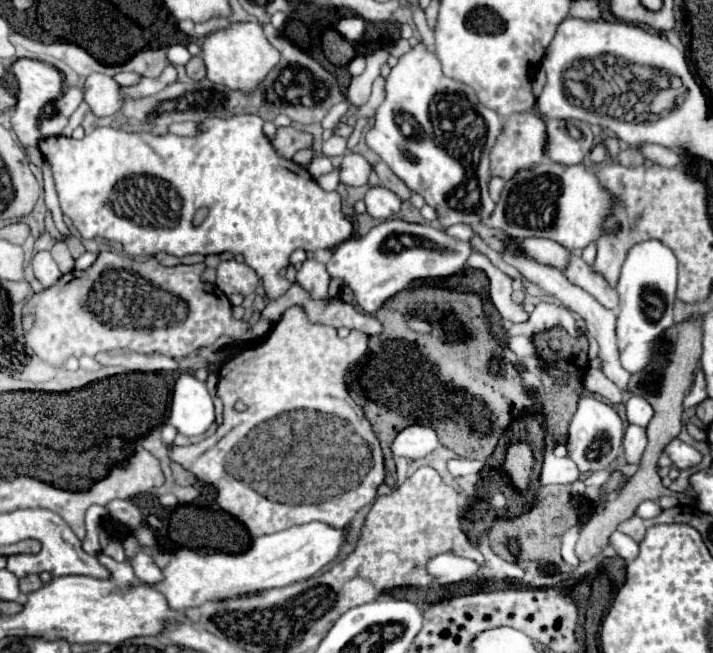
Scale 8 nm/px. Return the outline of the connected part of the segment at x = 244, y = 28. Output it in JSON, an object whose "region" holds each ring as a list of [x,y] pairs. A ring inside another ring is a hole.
{"region":[[[229,23],[227,27],[205,35],[201,55],[207,65],[207,79],[243,93],[251,93],[279,63],[279,51],[267,41],[259,23]]]}

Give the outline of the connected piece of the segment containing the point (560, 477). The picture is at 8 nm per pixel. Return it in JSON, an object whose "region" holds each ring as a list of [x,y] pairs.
{"region":[[[545,453],[543,467],[539,475],[541,485],[553,485],[553,483],[573,483],[579,479],[579,469],[569,457],[555,457],[553,453]]]}

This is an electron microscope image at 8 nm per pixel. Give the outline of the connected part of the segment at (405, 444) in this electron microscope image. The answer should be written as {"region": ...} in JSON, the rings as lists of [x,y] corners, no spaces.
{"region":[[[411,425],[405,427],[393,441],[391,451],[395,457],[407,457],[407,459],[423,459],[431,451],[439,447],[439,439],[431,427],[423,425]]]}

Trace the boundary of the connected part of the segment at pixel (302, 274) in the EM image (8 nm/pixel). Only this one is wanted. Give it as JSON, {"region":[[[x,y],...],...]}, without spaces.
{"region":[[[307,259],[295,279],[295,283],[301,285],[309,293],[309,297],[321,299],[321,301],[329,299],[329,293],[327,293],[329,281],[331,281],[331,277],[329,277],[325,265],[315,259]]]}

